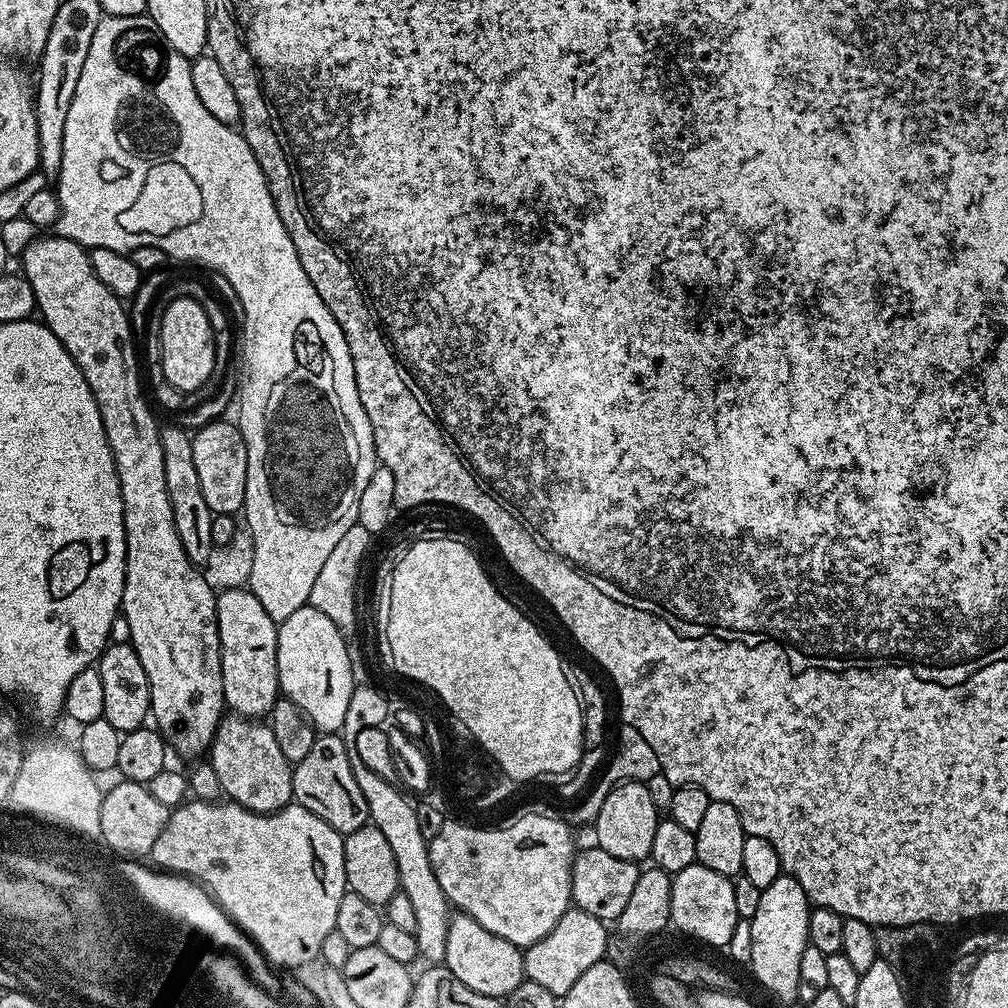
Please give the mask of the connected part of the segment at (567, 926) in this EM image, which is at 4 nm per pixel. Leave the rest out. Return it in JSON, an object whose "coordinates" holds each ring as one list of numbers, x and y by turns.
{"coordinates":[[575,906,569,907,568,912,562,914,562,918,554,926,554,930,550,930,546,938,534,942,524,952,525,977,538,982,538,986,546,986,550,994,562,998,568,993,570,986,574,986,574,982,578,982,578,978,582,978,582,974,590,970,590,966,605,959,608,928,609,925,594,918,594,914,586,914]]}

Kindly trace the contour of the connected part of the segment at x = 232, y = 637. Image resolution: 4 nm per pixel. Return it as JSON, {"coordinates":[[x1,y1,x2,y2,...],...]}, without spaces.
{"coordinates":[[247,587,226,589,216,597,216,625,220,635,220,661,222,662,222,690,225,705,237,716,264,718,271,713,281,695,278,682,278,634,277,621,266,614,262,602,254,598]]}

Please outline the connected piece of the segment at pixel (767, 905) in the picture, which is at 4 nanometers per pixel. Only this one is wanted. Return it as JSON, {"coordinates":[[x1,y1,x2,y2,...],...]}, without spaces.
{"coordinates":[[781,874,770,886,762,889,758,902,758,914,752,919,752,958,750,969,756,980,768,992,780,1000,796,1000,798,994,798,966,802,954,809,948,808,895,792,876]]}

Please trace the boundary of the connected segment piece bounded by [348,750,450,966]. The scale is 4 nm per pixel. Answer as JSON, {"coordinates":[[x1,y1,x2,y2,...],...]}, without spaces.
{"coordinates":[[349,751,350,766,354,770,354,778,358,782,358,790,362,790,362,798,366,798,368,815,386,842,390,842,390,851,394,854,394,862,398,862,398,878,400,891,410,898,417,917,416,941,420,951,419,959,429,965,436,966,443,961,446,954,446,934,450,919,450,905,446,894,442,894,442,886,438,886,438,878,434,878,434,870,430,866,428,841,422,838,422,830,418,830,418,814,414,804,407,800,405,793,395,783,378,777,373,770,358,758,356,752]]}

